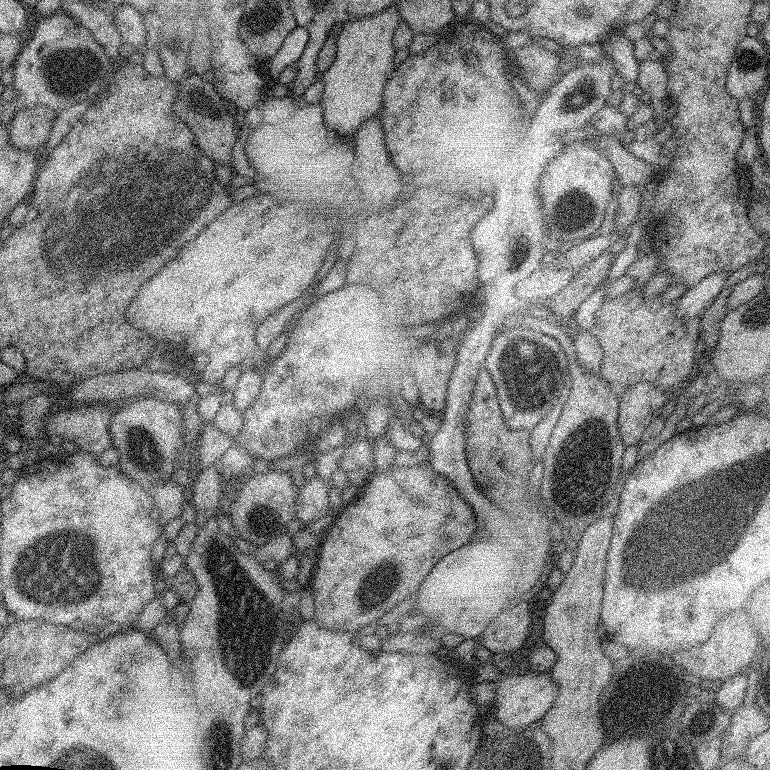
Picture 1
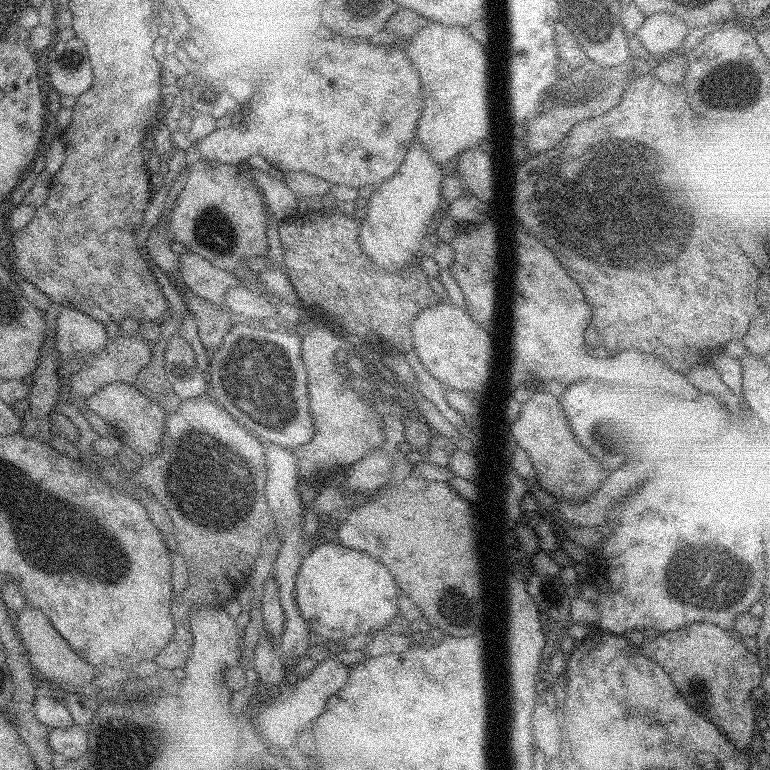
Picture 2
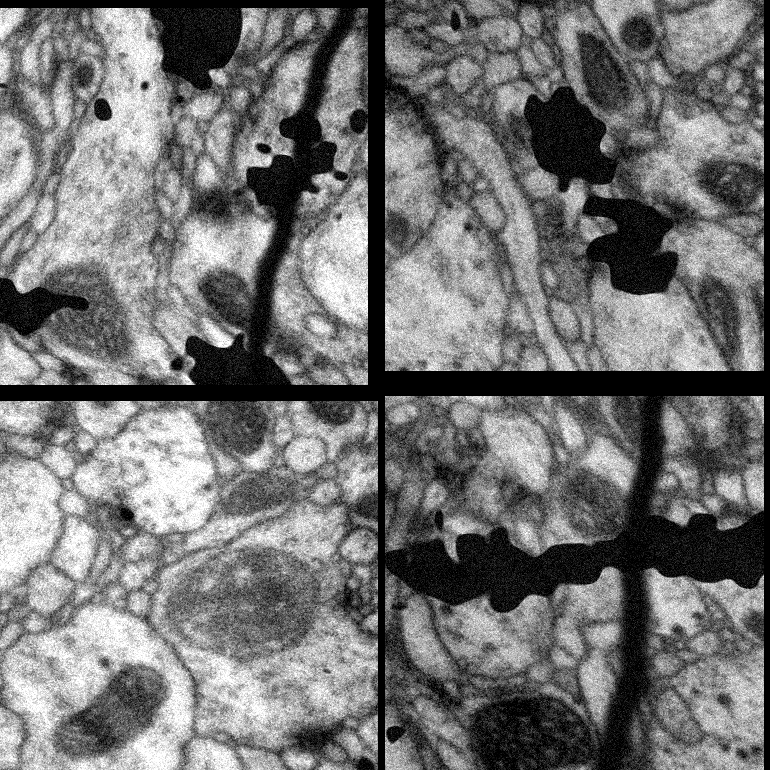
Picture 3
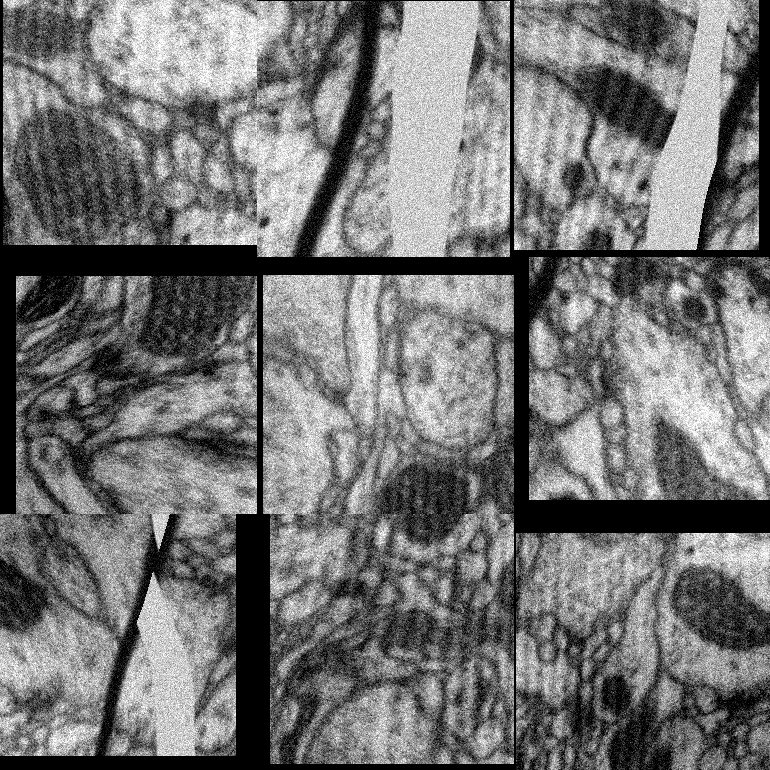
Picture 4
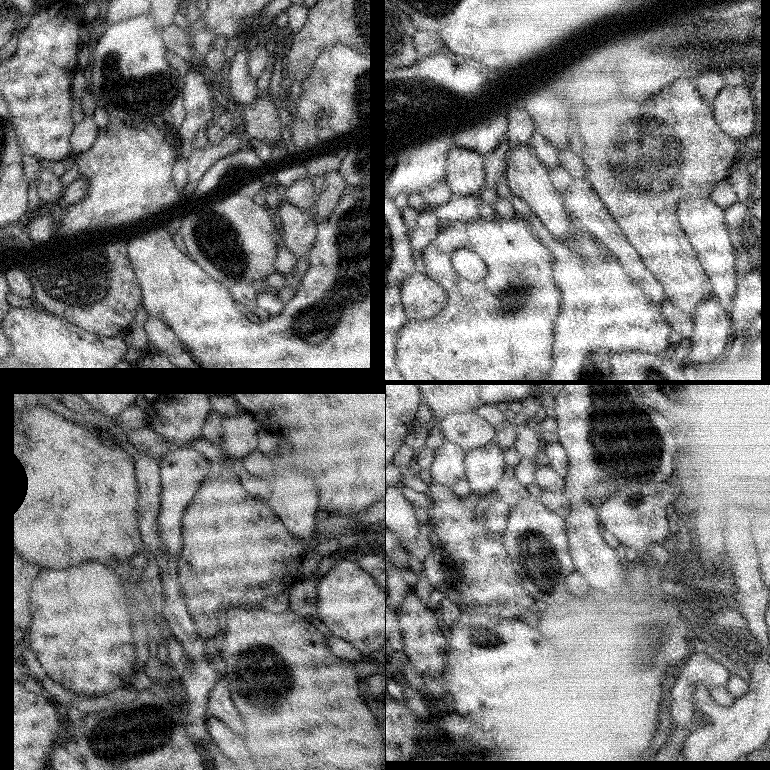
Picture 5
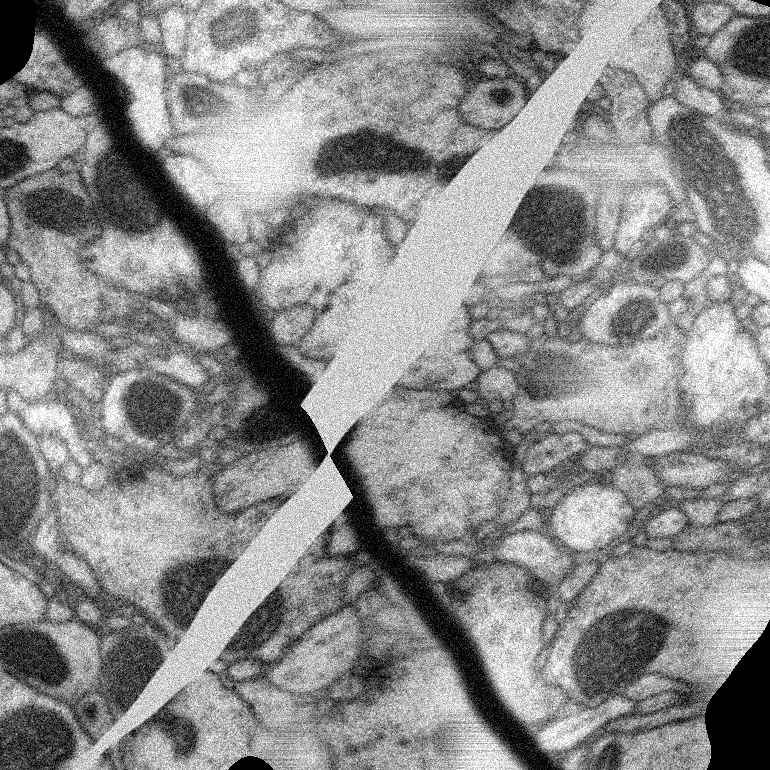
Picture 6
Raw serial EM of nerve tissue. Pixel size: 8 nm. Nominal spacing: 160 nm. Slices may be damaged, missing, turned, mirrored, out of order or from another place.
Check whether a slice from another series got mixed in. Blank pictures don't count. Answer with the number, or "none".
none

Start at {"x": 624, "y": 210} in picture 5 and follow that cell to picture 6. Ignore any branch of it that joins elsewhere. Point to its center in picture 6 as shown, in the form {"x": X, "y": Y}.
{"x": 234, "y": 26}

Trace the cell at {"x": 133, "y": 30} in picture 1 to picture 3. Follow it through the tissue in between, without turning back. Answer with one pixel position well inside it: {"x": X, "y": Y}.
{"x": 305, "y": 455}

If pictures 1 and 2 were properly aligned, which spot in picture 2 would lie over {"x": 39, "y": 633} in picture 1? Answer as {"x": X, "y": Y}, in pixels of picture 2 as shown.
{"x": 711, "y": 644}

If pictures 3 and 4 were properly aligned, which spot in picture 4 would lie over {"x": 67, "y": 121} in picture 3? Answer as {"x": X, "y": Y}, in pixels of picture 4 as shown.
{"x": 734, "y": 352}

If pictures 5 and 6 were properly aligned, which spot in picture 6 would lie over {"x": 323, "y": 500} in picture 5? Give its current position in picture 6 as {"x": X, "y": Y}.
{"x": 476, "y": 505}

